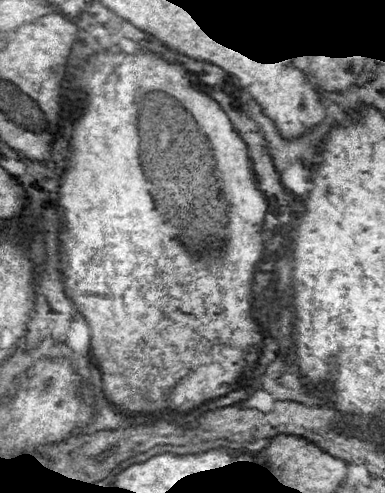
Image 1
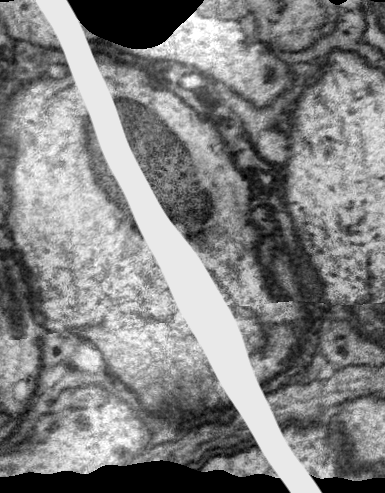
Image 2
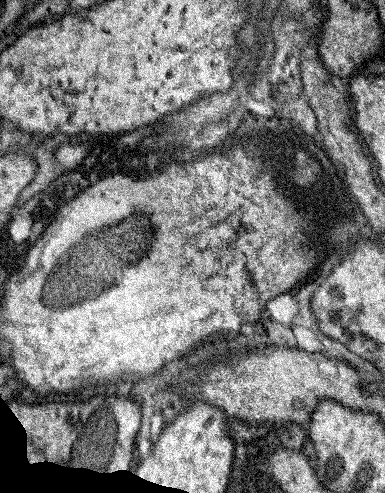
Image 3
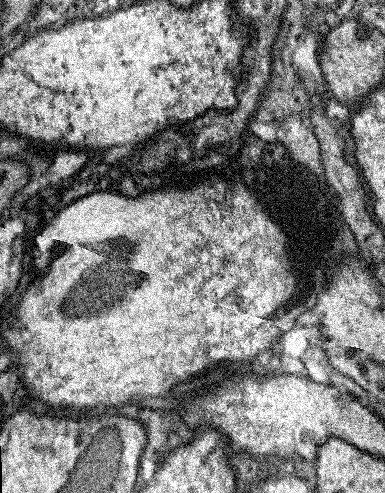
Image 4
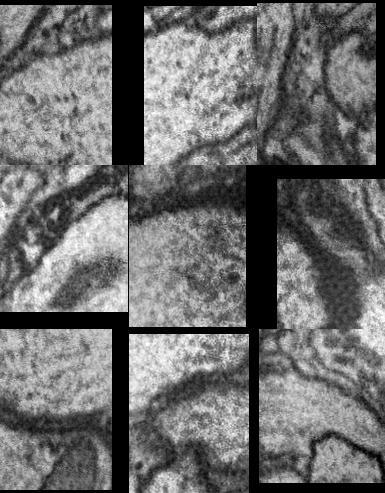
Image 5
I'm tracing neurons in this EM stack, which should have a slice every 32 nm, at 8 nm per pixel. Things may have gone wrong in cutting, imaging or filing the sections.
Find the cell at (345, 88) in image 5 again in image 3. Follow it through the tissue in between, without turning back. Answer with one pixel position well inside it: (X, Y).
(351, 35)

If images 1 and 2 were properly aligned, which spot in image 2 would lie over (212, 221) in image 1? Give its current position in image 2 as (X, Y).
(206, 212)

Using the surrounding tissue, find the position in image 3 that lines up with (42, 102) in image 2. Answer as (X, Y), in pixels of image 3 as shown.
(37, 354)

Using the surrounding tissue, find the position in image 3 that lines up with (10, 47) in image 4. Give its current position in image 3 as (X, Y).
(0, 48)

